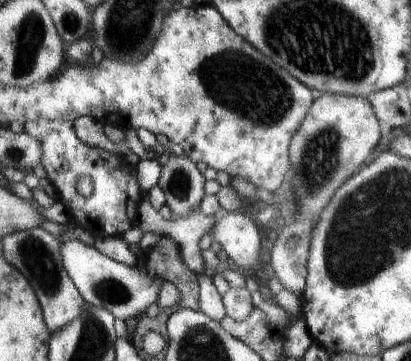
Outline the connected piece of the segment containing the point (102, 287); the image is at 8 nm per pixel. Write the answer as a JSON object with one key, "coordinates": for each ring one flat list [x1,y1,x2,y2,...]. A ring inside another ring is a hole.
{"coordinates":[[69,237,59,241,62,266,84,302,109,310,124,321,145,313,150,304,158,304,158,287,164,281,160,277,153,277,147,269,142,269,141,274,136,267,120,264,98,252,94,245,86,245,79,239]]}

